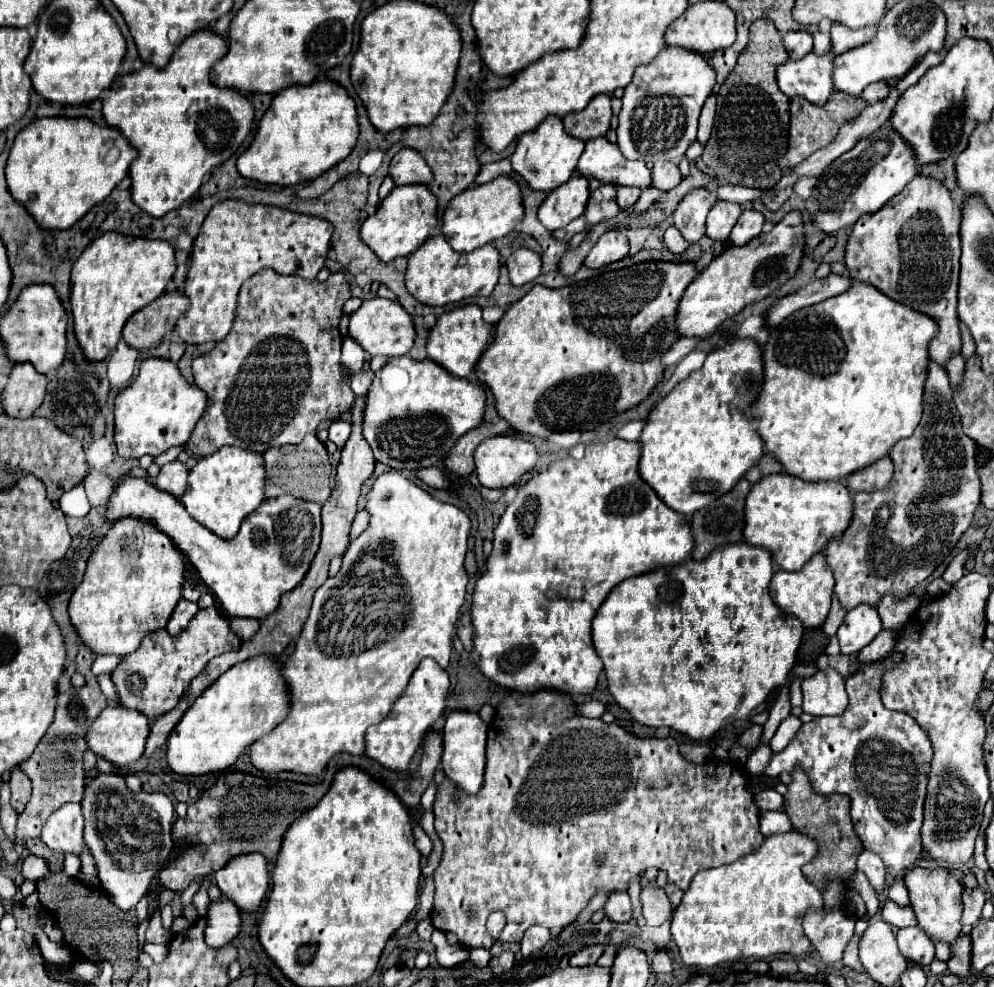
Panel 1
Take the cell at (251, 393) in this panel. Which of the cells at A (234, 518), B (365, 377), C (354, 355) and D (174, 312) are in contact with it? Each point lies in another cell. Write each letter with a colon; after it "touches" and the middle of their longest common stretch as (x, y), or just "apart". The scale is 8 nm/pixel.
A: touches (232, 447)
B: touches (351, 387)
C: touches (342, 360)
D: apart

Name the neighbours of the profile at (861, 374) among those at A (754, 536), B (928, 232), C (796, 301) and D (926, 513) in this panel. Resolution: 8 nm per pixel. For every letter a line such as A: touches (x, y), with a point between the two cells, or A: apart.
A: touches (811, 481)
B: touches (908, 307)
C: touches (813, 304)
D: touches (922, 411)

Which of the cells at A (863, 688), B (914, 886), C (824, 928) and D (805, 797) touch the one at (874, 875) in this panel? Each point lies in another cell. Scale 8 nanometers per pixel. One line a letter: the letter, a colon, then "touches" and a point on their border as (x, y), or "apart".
A: touches (879, 858)
B: apart
C: apart
D: touches (857, 859)

